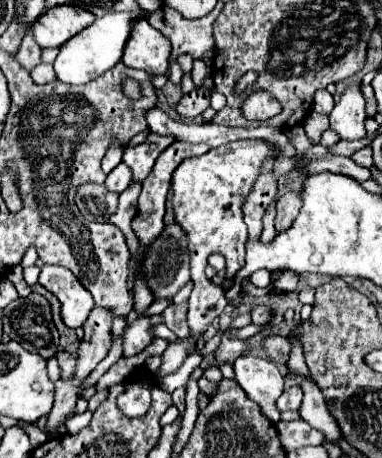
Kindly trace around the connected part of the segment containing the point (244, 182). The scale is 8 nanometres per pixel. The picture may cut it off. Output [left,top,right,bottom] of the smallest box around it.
[152,139,280,383]

